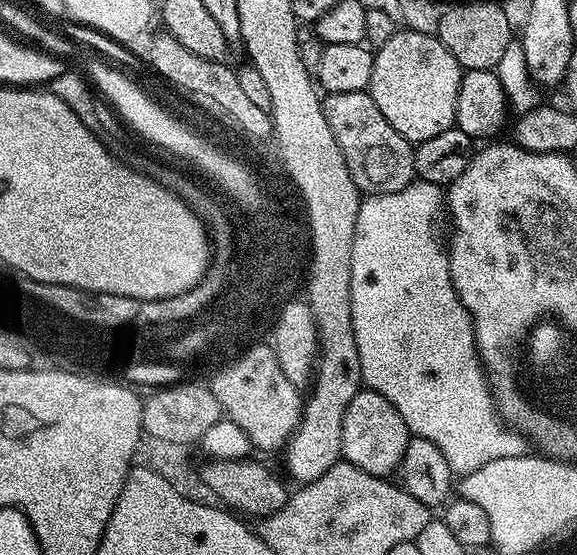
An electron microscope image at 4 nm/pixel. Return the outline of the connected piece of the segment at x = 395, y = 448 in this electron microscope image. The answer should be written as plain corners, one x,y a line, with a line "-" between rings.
367,387
350,399
346,415
342,419
342,457
354,467
366,471
366,475
391,478
399,470
402,455
406,455
410,434
402,415
381,393

